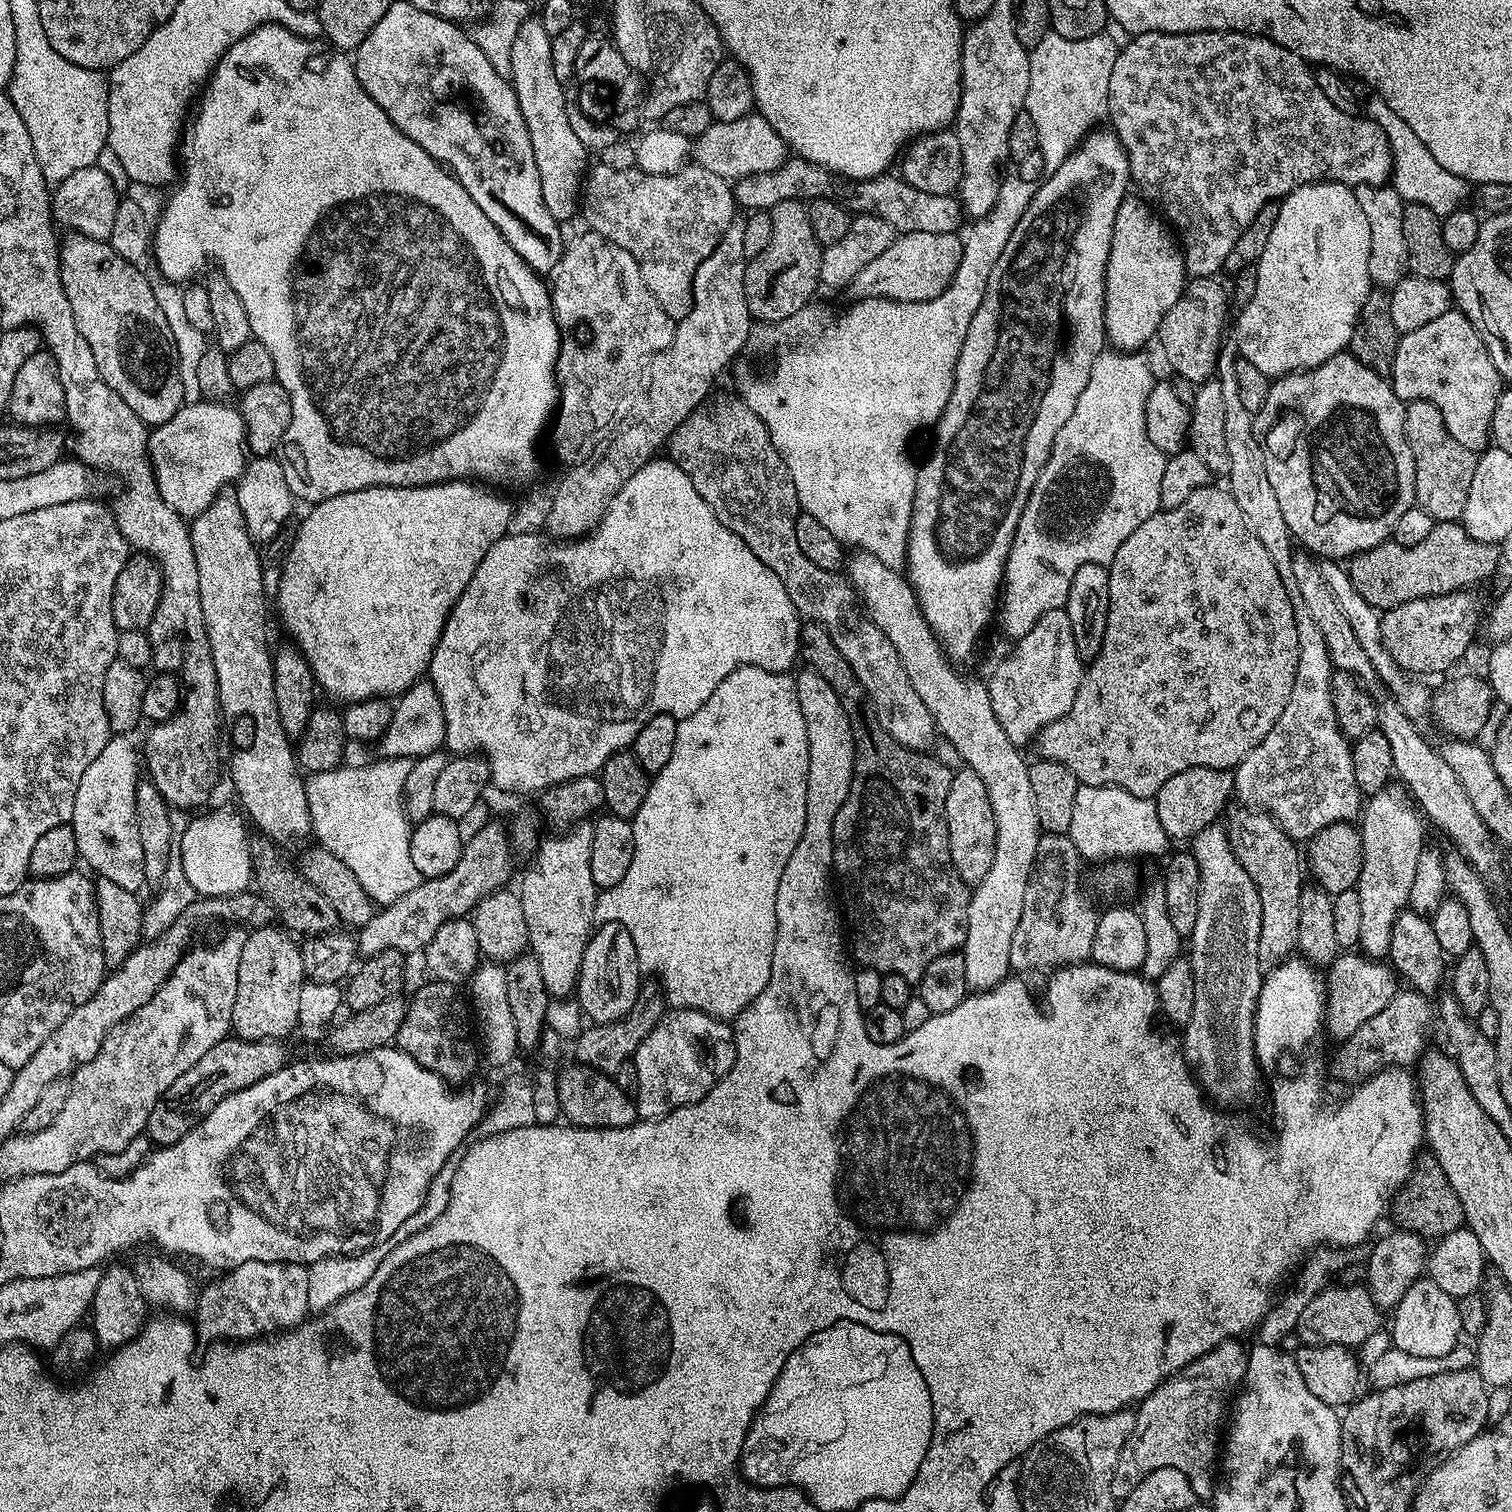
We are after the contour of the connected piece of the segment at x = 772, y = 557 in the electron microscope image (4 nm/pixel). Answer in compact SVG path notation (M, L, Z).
M740 398L711 404L693 412L674 430L666 445L667 455L694 482L694 490L706 498L718 522L738 534L762 563L778 574L778 582L786 586L786 594L790 594L797 613L805 621L822 626L834 638L834 646L842 650L842 658L850 662L850 670L854 670L864 687L882 730L913 752L931 749L928 747L932 739L938 736L936 722L922 698L914 694L914 686L910 686L910 678L906 678L906 670L902 670L898 650L890 646L890 638L868 619L843 575L814 566L798 550L794 522L801 507L796 497L796 481L772 445L762 418Z

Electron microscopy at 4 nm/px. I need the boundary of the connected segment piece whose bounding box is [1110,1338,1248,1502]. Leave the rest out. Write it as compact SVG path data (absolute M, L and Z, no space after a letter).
M1236 1338L1223 1340L1214 1350L1185 1366L1182 1374L1167 1377L1146 1399L1139 1401L1134 1430L1122 1446L1122 1454L1118 1454L1114 1482L1110 1482L1110 1490L1117 1502L1124 1500L1146 1474L1163 1468L1182 1470L1197 1498L1213 1495L1212 1475L1218 1472L1218 1441L1222 1436L1222 1425L1230 1401L1243 1385L1246 1374L1248 1348L1240 1344L1243 1343Z

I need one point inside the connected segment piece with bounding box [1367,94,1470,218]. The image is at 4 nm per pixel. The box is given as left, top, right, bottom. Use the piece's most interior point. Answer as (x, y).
(1417, 177)

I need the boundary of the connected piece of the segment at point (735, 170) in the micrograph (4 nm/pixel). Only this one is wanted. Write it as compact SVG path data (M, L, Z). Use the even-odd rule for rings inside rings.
M758 114L738 118L738 122L713 122L702 135L694 140L694 160L699 167L718 174L722 179L735 182L750 174L766 174L778 170L789 159L790 149L783 138Z

